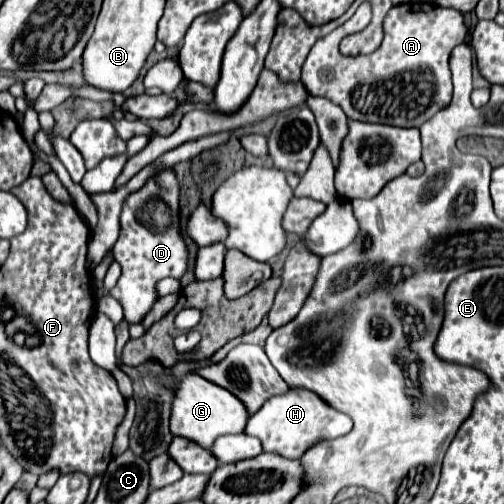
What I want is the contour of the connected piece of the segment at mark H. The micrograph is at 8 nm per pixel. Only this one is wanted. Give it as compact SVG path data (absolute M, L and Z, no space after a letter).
M289 390L283 396L273 396L269 398L263 408L253 414L245 426L245 434L255 436L261 440L263 452L275 452L283 458L297 458L301 456L311 444L315 444L315 440L325 440L325 438L339 438L349 434L353 428L353 420L323 404L323 400L319 400L319 396L315 396L313 392L307 390Z

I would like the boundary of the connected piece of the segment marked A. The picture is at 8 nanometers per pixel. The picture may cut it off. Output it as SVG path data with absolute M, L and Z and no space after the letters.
M407 2L401 6L393 6L383 20L385 36L383 36L381 46L371 54L343 56L339 52L341 40L349 34L361 32L363 28L369 26L369 22L371 22L371 8L369 8L369 4L361 4L353 18L349 18L343 26L335 28L331 34L319 38L303 64L301 80L311 96L329 98L331 102L341 106L345 116L351 120L379 122L379 124L401 126L401 128L419 128L423 122L433 118L439 110L449 106L449 102L453 98L449 56L451 56L451 50L457 44L461 44L467 36L467 26L463 22L463 16L453 8L441 8L431 2L427 2L427 4Z

